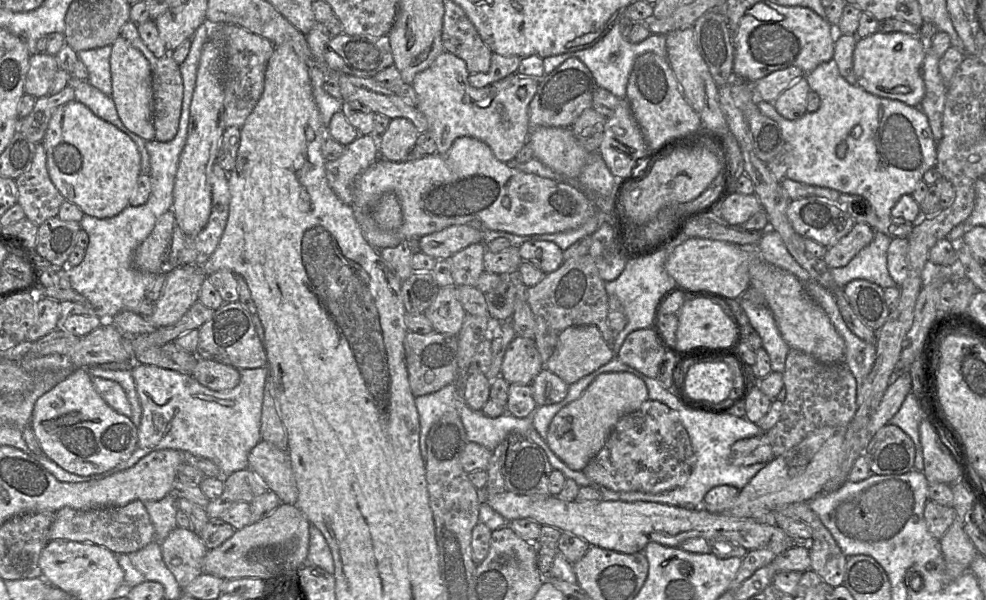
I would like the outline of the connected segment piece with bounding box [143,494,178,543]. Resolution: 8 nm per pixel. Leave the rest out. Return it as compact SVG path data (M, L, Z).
M169 494L159 501L148 501L143 503L154 527L154 541L162 543L169 533L177 528L177 498Z

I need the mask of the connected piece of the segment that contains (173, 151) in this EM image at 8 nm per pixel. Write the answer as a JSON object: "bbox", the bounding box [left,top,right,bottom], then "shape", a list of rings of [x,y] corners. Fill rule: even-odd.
{"bbox":[69,22,212,321],"shape":[[[208,22],[197,28],[191,38],[189,54],[180,64],[184,93],[177,135],[168,142],[155,139],[146,142],[151,162],[150,176],[152,181],[152,192],[148,201],[141,206],[128,205],[121,213],[111,218],[100,219],[84,214],[80,221],[81,228],[89,235],[89,245],[84,260],[78,266],[69,269],[70,282],[72,287],[87,299],[92,313],[105,318],[106,321],[121,311],[138,313],[140,301],[146,297],[147,292],[157,279],[158,274],[137,271],[133,267],[133,255],[137,247],[153,231],[158,219],[164,213],[173,210],[174,186],[180,156],[188,137],[191,103],[196,86],[199,60],[211,30],[212,25],[209,25]]]}

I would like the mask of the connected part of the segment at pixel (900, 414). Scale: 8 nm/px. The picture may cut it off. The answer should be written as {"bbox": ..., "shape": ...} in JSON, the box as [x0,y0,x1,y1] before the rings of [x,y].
{"bbox":[888,392,924,472],"shape":[[[909,392],[898,412],[888,422],[888,424],[898,426],[912,439],[915,447],[915,459],[912,470],[920,472],[924,470],[924,459],[919,437],[919,425],[924,419],[923,404],[914,393]]]}

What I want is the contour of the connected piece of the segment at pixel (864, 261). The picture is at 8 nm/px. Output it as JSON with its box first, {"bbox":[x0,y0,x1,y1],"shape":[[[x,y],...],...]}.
{"bbox":[829,232,896,289],"shape":[[[875,232],[873,240],[861,249],[844,267],[829,268],[835,283],[844,288],[855,279],[873,282],[883,289],[896,287],[887,268],[887,250],[891,237],[881,232]]]}

